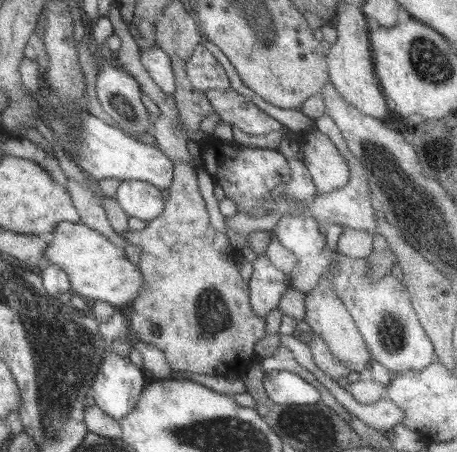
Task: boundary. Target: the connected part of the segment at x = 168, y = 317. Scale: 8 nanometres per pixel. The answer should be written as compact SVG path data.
M175 162L172 171L172 183L168 189L170 197L164 201L164 211L156 217L151 219L142 231L126 232L125 237L128 243L140 248L140 260L138 268L142 272L142 288L139 292L138 298L132 302L132 311L130 311L130 330L142 341L160 349L168 361L168 365L173 370L190 371L190 373L198 373L198 375L210 375L212 377L224 378L239 378L244 372L251 367L253 362L258 358L254 352L254 345L266 336L266 320L264 316L256 314L250 305L251 298L249 297L249 283L240 275L237 267L237 260L239 254L233 249L227 235L217 231L210 223L210 217L206 209L206 202L204 201L198 184L198 177L195 167L186 162Z

